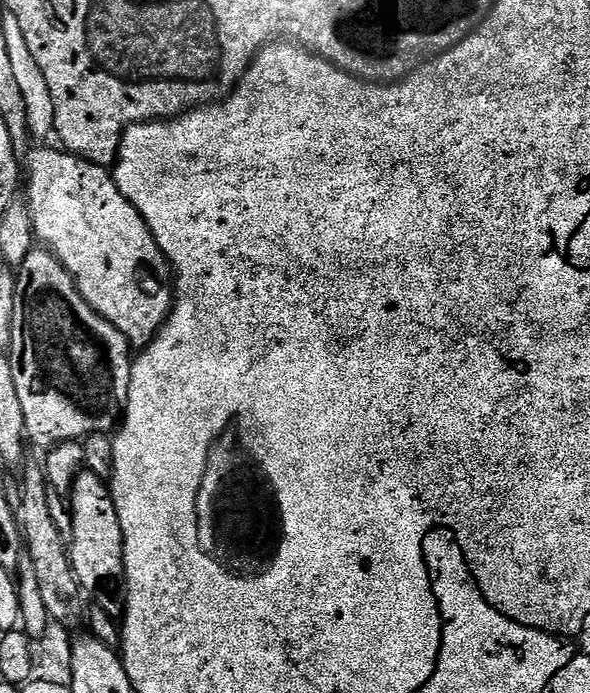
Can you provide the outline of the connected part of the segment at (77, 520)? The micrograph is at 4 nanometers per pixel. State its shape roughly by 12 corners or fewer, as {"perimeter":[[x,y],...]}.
{"perimeter":[[81,470],[67,549],[108,616],[126,603],[122,522],[109,485]]}

